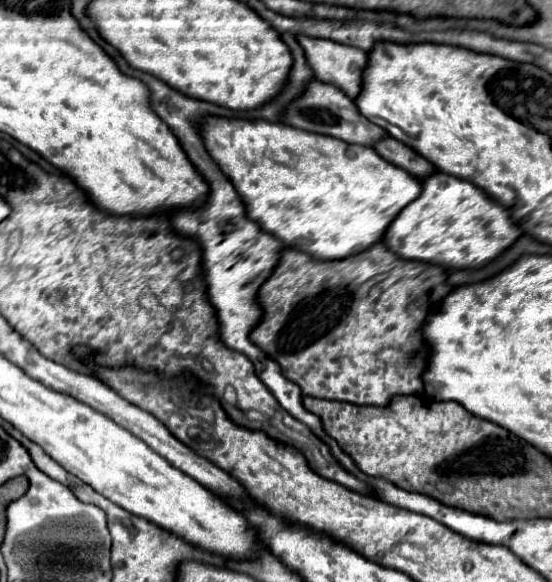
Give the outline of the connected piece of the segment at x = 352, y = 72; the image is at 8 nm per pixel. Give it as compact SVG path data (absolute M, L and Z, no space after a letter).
M298 37L298 43L306 53L314 77L320 77L320 81L332 81L332 85L340 85L340 89L352 93L352 97L360 93L362 71L368 61L366 51L318 37Z

